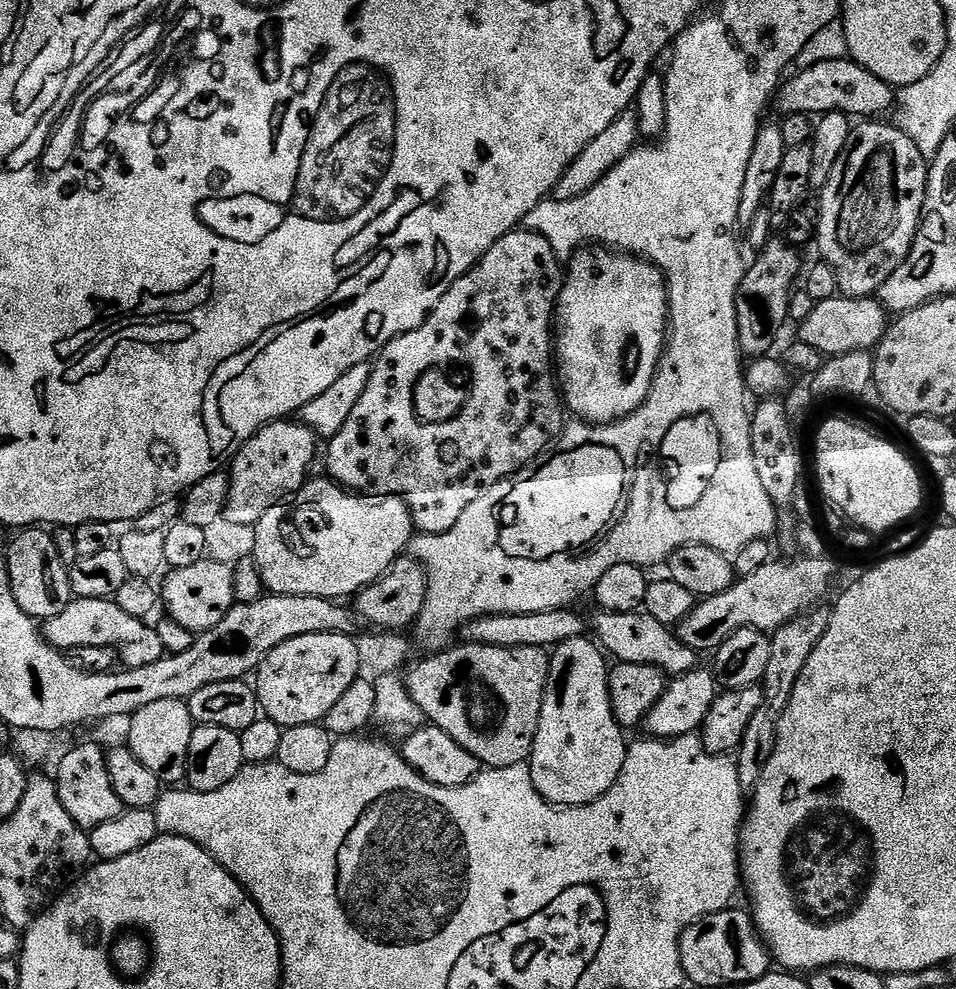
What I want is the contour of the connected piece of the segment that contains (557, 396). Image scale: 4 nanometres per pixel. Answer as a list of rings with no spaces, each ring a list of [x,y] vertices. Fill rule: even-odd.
[[[517,230],[508,232],[500,241],[495,244],[488,253],[478,263],[471,268],[438,302],[438,306],[426,318],[422,326],[413,332],[404,332],[401,336],[393,338],[385,348],[380,349],[372,364],[370,382],[366,382],[366,390],[362,393],[362,398],[358,398],[358,406],[354,406],[354,411],[350,413],[350,418],[346,418],[346,426],[338,430],[332,439],[327,441],[328,453],[324,456],[324,464],[328,467],[327,475],[335,480],[341,488],[351,490],[356,494],[367,494],[372,498],[382,496],[399,496],[405,500],[412,510],[412,522],[417,533],[425,536],[442,534],[458,522],[462,510],[466,506],[478,502],[482,494],[489,492],[494,486],[498,486],[500,480],[510,478],[516,472],[520,472],[531,460],[542,455],[547,448],[552,447],[554,441],[566,427],[566,408],[562,403],[562,393],[558,387],[557,377],[554,375],[554,313],[556,311],[556,299],[560,296],[560,285],[562,283],[562,260],[546,242],[536,232],[527,230]],[[440,360],[468,360],[472,368],[476,368],[476,392],[468,392],[468,412],[460,416],[460,420],[448,423],[447,426],[416,428],[416,422],[412,420],[411,409],[408,408],[408,392],[412,392],[412,380],[428,368],[428,364],[440,364]]]

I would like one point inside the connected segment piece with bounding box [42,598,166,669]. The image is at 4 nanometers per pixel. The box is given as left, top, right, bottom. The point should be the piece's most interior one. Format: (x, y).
(91, 623)

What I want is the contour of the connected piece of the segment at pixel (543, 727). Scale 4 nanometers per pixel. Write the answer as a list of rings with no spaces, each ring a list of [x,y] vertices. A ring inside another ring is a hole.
[[[575,636],[570,642],[557,644],[551,649],[548,661],[548,681],[544,687],[542,714],[534,738],[530,767],[534,790],[538,790],[545,802],[557,806],[589,804],[604,796],[606,790],[618,782],[618,774],[622,774],[622,766],[628,757],[629,741],[624,740],[626,732],[616,720],[608,689],[610,664],[599,643],[589,640]]]

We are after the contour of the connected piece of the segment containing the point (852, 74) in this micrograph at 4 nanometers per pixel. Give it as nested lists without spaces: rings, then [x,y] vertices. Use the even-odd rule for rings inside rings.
[[[851,58],[844,60],[820,60],[797,76],[789,75],[778,89],[781,113],[790,116],[808,116],[826,112],[844,112],[850,118],[880,118],[884,111],[894,104],[893,85],[882,82],[870,70],[863,68]],[[860,116],[860,117],[856,117]]]

